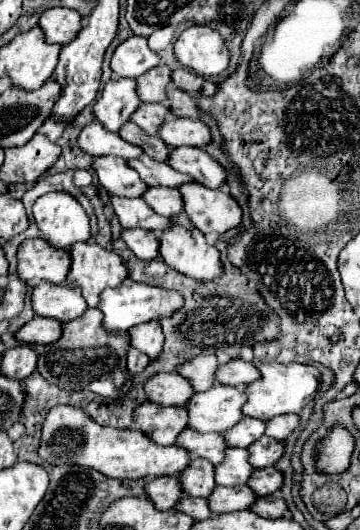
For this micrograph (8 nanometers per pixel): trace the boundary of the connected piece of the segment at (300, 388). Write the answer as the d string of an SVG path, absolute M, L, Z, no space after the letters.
M265 361L257 365L261 379L245 385L245 415L269 421L275 415L283 413L299 413L307 401L315 399L319 393L319 371L305 363L279 363L279 361Z

